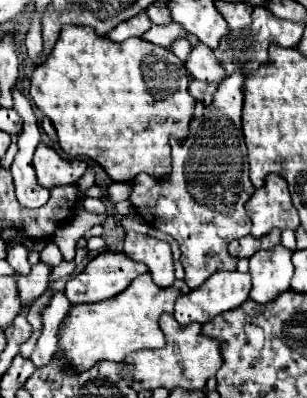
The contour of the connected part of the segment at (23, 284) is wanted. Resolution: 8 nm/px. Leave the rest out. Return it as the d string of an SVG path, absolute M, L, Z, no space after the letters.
M39 262L31 268L29 276L17 276L17 292L21 298L21 312L25 312L27 306L45 292L49 272L51 272L51 266L45 266Z

